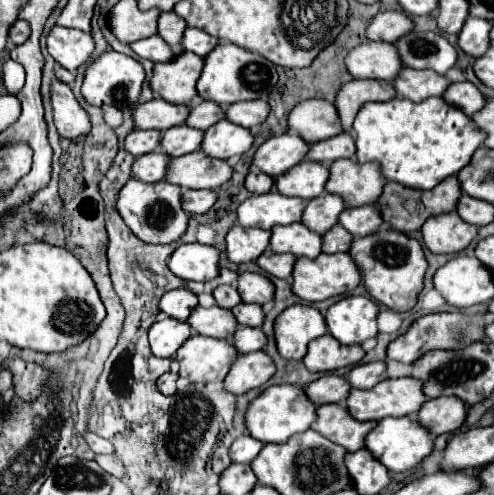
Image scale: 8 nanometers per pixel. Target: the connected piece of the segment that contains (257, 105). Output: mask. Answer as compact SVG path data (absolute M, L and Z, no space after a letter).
M252 101L252 103L234 103L226 109L226 117L242 127L256 127L260 123L266 121L270 113L270 105L268 101Z

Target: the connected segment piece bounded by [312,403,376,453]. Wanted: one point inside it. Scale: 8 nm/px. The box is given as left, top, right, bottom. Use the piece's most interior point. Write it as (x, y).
(333, 421)

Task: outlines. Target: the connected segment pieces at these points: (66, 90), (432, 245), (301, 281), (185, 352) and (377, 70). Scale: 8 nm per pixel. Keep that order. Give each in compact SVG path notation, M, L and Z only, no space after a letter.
M58 79L52 83L52 107L54 123L58 127L60 137L78 139L82 135L88 135L88 131L92 129L88 113L80 107L72 89Z
M454 211L454 213L444 213L444 215L436 215L428 219L420 231L424 235L426 247L432 253L452 255L468 247L468 243L476 237L478 227L468 225Z
M320 253L316 259L308 259L308 257L300 257L296 261L294 267L294 275L292 275L294 283L292 283L292 291L304 299L304 301L324 301L336 295L344 295L354 291L360 285L360 271L356 267L356 263L352 263L352 257L348 253Z
M192 335L176 353L176 361L180 363L178 375L190 383L222 381L236 357L238 351L230 341Z
M366 41L348 53L346 67L354 79L394 81L396 75L400 75L404 63L400 63L394 45L382 41Z

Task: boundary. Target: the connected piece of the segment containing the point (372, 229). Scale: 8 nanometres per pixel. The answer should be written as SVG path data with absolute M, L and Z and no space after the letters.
M364 205L360 209L346 209L340 215L340 225L348 229L354 237L364 237L370 233L376 233L382 225L380 211L376 211L374 205Z

